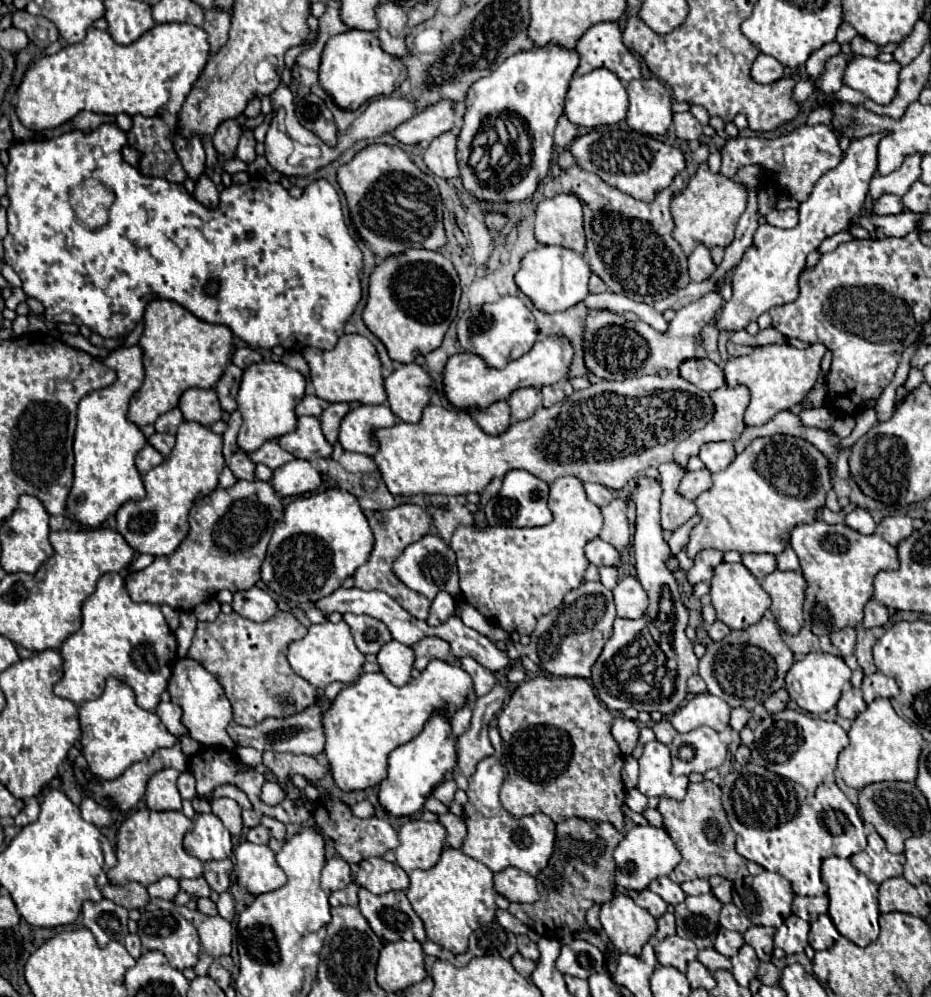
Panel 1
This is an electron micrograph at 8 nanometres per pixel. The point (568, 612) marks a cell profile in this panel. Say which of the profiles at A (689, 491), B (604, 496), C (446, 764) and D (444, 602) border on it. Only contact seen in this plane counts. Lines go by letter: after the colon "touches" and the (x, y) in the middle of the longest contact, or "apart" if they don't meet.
A: apart
B: apart
C: apart
D: apart

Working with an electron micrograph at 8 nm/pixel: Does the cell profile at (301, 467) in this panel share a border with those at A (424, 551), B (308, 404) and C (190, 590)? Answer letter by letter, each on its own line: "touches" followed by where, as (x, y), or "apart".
A: apart
B: apart
C: touches (275, 490)

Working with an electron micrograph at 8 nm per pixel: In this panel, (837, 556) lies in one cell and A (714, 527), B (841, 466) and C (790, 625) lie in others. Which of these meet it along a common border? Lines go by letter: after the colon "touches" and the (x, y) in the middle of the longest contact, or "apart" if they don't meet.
A: touches (798, 525)
B: apart
C: touches (804, 595)

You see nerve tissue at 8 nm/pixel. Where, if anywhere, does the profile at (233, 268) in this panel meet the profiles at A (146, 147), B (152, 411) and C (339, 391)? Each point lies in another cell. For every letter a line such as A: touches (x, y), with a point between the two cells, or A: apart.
A: touches (156, 176)
B: touches (193, 314)
C: touches (324, 349)

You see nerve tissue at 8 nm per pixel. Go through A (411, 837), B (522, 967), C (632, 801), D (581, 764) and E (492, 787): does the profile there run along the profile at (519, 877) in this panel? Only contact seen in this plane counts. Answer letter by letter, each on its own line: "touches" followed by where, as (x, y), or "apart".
A: apart
B: apart
C: apart
D: apart
E: touches (515, 867)

